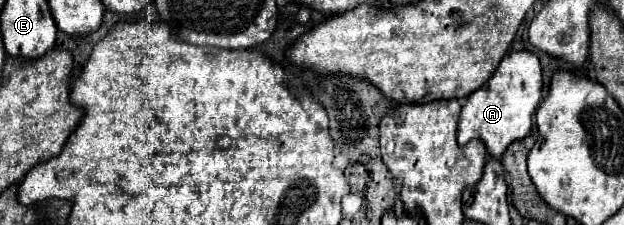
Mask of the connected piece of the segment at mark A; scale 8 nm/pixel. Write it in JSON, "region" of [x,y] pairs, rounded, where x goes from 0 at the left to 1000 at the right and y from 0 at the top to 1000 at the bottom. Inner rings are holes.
{"region":[[[845,218],[813,227],[803,262],[793,324],[774,369],[764,404],[748,431],[748,458],[739,476],[736,556],[732,556],[732,636],[745,644],[758,609],[768,609],[787,698],[803,707],[806,671],[825,618],[838,618],[851,582],[851,529],[867,458],[867,289],[864,253]]]}

